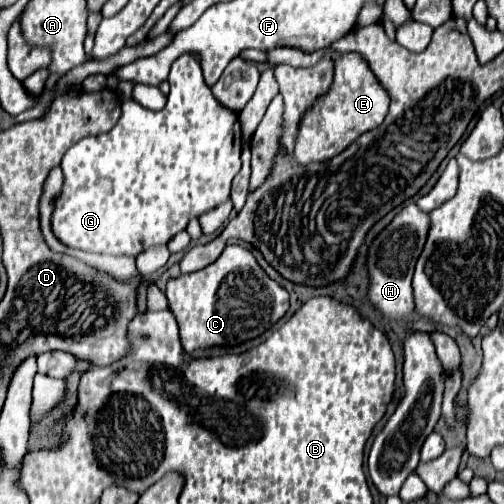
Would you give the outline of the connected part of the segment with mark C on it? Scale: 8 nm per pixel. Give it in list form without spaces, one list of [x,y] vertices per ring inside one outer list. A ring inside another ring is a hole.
[[[238,243],[226,245],[224,251],[220,253],[220,257],[214,263],[210,263],[208,267],[188,273],[188,275],[168,279],[166,297],[170,303],[170,311],[174,313],[178,325],[180,325],[180,341],[182,341],[186,353],[192,353],[194,349],[204,349],[210,345],[236,345],[236,343],[254,339],[254,337],[262,335],[266,329],[270,329],[278,319],[284,317],[284,313],[288,311],[288,301],[290,301],[288,291],[280,283],[272,281],[262,271],[256,257]]]

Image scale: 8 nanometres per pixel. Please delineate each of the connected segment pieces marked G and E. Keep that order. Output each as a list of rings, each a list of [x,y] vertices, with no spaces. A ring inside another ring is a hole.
[[[180,55],[172,63],[168,81],[170,81],[170,95],[168,95],[168,103],[166,103],[166,107],[162,111],[144,109],[140,103],[130,99],[130,101],[122,103],[120,121],[116,123],[116,127],[112,131],[108,131],[106,135],[98,135],[98,137],[86,137],[80,143],[76,143],[74,147],[70,147],[68,153],[64,155],[64,159],[62,159],[64,183],[62,183],[62,191],[54,199],[54,211],[52,211],[52,233],[64,245],[74,247],[74,249],[82,249],[82,251],[90,251],[90,253],[98,253],[98,255],[138,257],[142,251],[146,251],[150,247],[166,245],[176,233],[186,229],[190,219],[198,219],[206,211],[212,211],[212,209],[216,209],[218,205],[222,205],[224,201],[230,199],[230,187],[232,187],[234,175],[240,171],[240,151],[242,151],[242,133],[240,133],[238,115],[214,97],[212,87],[208,87],[208,83],[202,77],[200,63],[190,55]]]
[[[338,53],[334,59],[334,79],[330,89],[306,109],[298,123],[294,159],[302,165],[332,159],[362,133],[378,127],[384,121],[390,105],[388,91],[380,85],[368,61],[360,53]]]

